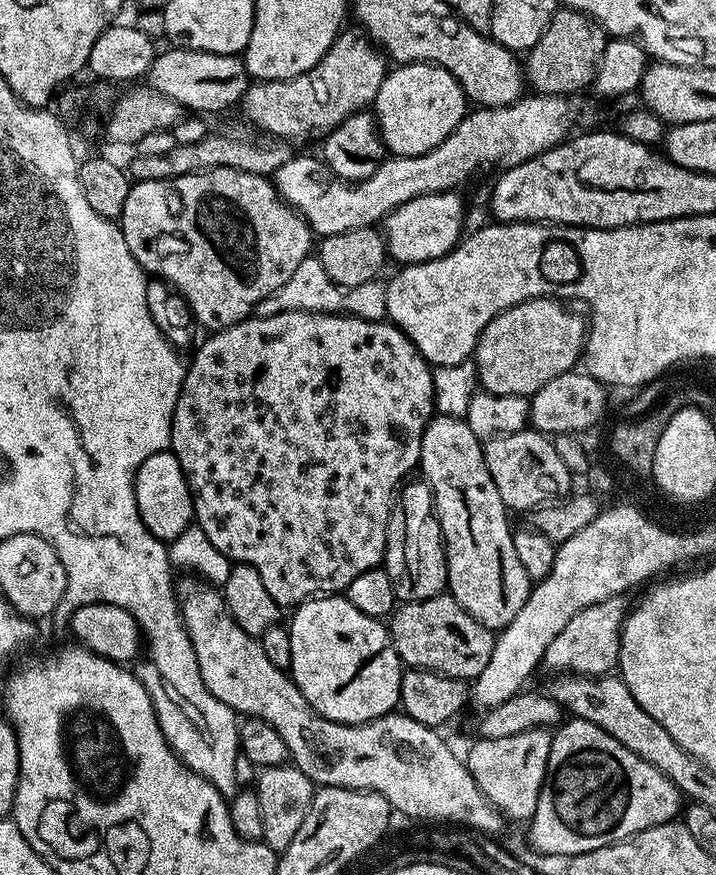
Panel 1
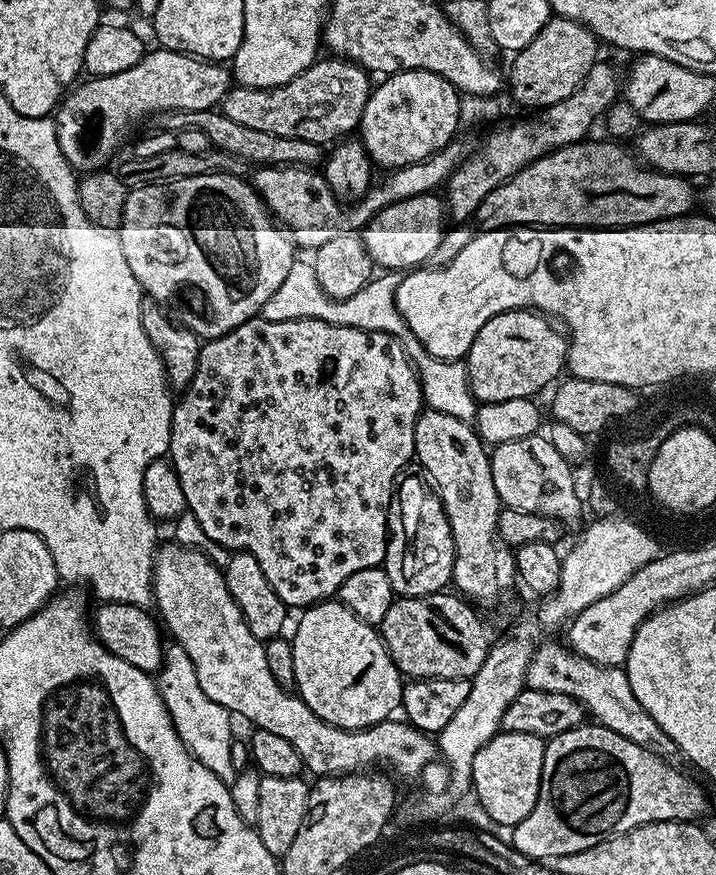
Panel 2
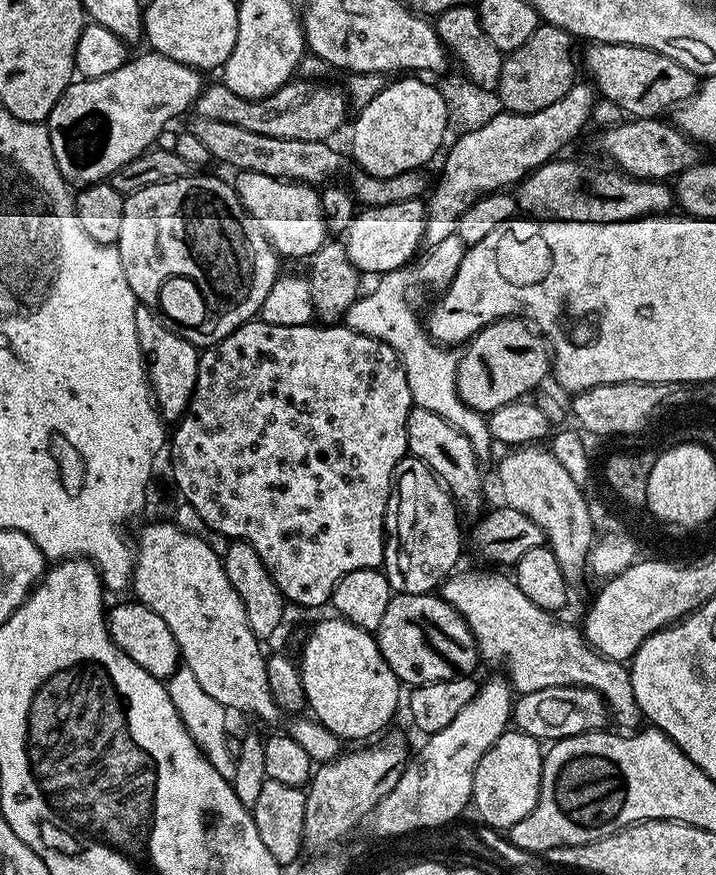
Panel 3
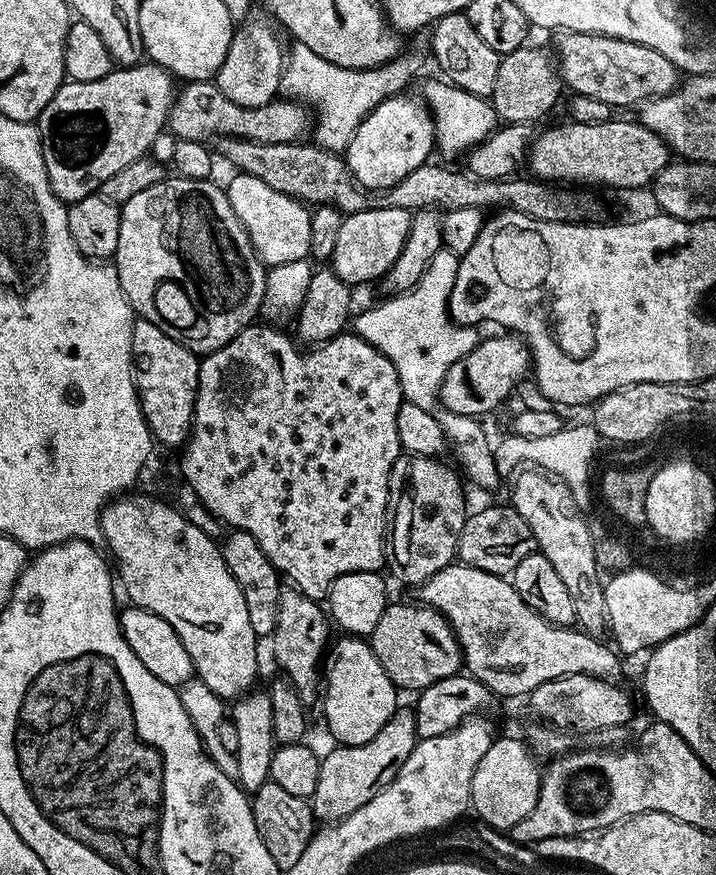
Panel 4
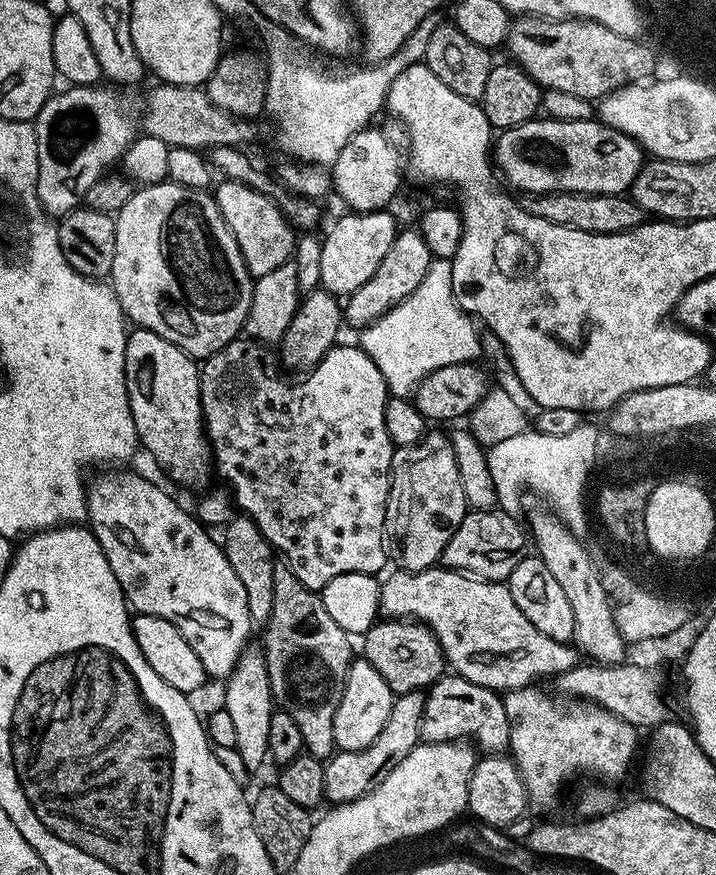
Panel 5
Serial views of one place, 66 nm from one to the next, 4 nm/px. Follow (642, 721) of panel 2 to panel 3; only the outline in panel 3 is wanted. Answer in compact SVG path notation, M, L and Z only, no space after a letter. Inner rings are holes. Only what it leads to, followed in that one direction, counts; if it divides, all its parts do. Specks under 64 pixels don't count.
M457 571L448 577L442 585L442 595L445 602L454 606L458 614L470 626L470 630L476 639L476 651L481 661L489 660L492 664L505 664L508 667L507 675L510 683L517 693L533 692L534 690L546 690L546 686L578 686L589 688L608 703L608 711L621 724L624 730L632 730L641 723L642 713L638 702L634 698L634 686L632 674L627 663L606 658L600 652L596 652L588 645L583 631L572 624L563 624L551 612L543 612L522 590L516 585L515 579L499 576L499 571L490 572L463 572Z

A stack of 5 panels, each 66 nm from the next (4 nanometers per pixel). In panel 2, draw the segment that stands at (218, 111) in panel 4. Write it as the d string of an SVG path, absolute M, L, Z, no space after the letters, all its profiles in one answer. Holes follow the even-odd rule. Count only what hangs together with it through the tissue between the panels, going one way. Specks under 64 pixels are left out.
M343 58L327 59L317 59L302 74L277 88L229 88L222 101L224 116L238 126L250 126L250 130L262 130L282 138L298 138L321 146L331 145L355 133L366 110L369 73L359 64Z

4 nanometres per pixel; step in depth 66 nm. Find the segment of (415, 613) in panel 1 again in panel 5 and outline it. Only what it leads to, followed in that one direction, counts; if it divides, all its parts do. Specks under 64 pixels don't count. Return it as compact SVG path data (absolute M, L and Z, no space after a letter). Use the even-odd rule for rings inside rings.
M384 618L364 633L362 643L363 659L368 660L378 674L382 674L382 682L386 682L396 696L427 689L445 675L444 649L427 624L411 618Z

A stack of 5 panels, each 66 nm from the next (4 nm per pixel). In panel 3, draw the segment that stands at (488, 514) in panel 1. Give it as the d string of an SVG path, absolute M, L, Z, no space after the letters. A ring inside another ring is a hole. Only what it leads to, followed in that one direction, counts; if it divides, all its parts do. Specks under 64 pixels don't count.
M413 406L406 418L406 438L409 453L419 458L426 466L430 466L432 473L452 493L457 505L464 507L465 504L468 508L479 506L480 487L484 484L483 478L480 477L482 461L476 457L474 446L470 446L470 438L466 438L466 434L454 430L454 426L446 422L446 418L441 418L431 410Z

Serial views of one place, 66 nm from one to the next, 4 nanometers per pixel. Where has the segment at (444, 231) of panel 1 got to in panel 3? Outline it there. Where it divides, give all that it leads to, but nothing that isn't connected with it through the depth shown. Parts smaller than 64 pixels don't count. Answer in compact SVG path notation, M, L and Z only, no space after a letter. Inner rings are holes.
M407 200L381 208L364 208L357 211L348 231L343 233L342 243L350 262L361 274L398 272L405 267L404 263L408 259L411 261L421 251L427 228L425 201Z

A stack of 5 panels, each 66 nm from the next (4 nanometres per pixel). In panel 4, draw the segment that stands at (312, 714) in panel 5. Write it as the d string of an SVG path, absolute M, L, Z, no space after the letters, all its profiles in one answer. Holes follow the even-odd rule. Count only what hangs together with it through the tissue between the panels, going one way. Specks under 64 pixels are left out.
M281 587L278 622L271 634L270 643L272 652L284 671L281 673L296 688L296 693L304 702L310 702L315 696L317 699L322 688L322 657L330 644L328 628L330 629L329 617L317 601L306 598L297 588Z

